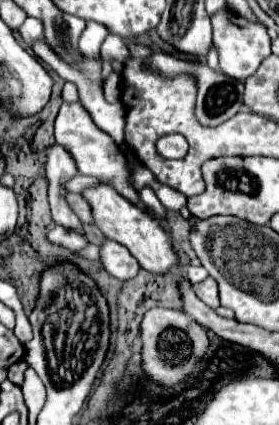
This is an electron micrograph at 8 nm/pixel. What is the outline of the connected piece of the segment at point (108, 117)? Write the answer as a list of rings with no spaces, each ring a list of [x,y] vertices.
[[[39,39],[35,45],[33,45],[33,51],[35,51],[35,55],[43,61],[43,63],[47,63],[59,77],[63,77],[65,81],[73,81],[75,85],[77,85],[77,89],[79,89],[79,101],[81,101],[81,105],[87,109],[87,113],[91,115],[91,119],[95,121],[95,125],[99,127],[99,129],[103,129],[105,133],[109,133],[115,141],[117,141],[117,145],[121,145],[123,143],[123,125],[125,125],[125,109],[123,109],[123,105],[121,103],[107,103],[105,99],[103,99],[103,93],[101,93],[101,59],[85,59],[83,57],[83,63],[79,65],[79,69],[75,69],[75,67],[69,67],[65,61],[61,61],[53,51],[51,51],[51,47],[45,43],[45,39]]]

